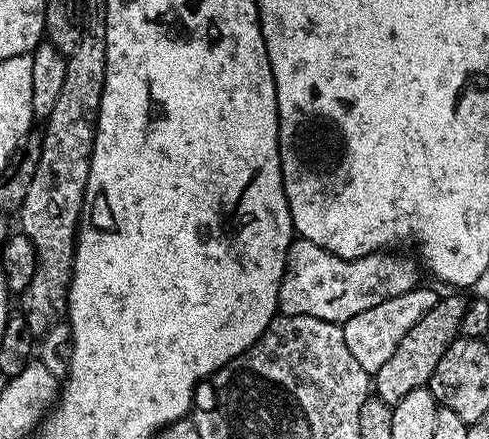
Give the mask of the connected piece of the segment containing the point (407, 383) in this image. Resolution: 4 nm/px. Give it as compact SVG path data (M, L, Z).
M442 296L437 305L431 307L431 311L427 311L427 315L423 315L423 319L419 319L419 323L407 331L407 335L403 335L391 359L387 359L387 363L383 363L372 378L372 388L380 401L395 406L399 399L411 395L411 391L428 386L435 367L439 367L439 359L443 359L447 347L451 347L460 334L466 304L466 298Z

